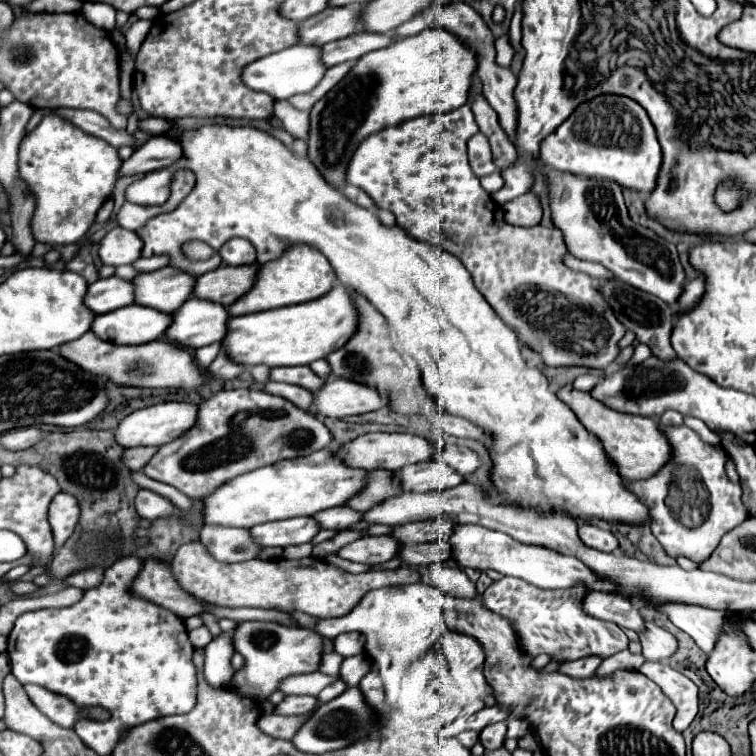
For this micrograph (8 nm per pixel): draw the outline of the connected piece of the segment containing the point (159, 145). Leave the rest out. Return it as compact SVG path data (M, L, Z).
M151 137L145 145L133 151L129 159L119 167L119 177L131 177L137 173L149 173L161 167L171 165L181 157L181 147L171 137Z

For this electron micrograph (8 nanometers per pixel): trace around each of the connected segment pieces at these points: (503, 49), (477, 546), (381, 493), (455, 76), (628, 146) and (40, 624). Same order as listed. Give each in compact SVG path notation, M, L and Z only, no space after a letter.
M509 33L501 35L495 41L495 47L497 47L497 63L503 65L503 67L511 67L513 55L515 55L515 47L509 43Z
M457 523L453 527L453 535L449 537L449 547L451 547L451 559L467 569L477 569L477 571L487 571L487 569L495 569L501 575L509 575L509 577L519 577L535 587L541 589L565 589L565 587L573 587L581 581L585 581L585 585L591 591L605 591L611 593L615 591L615 585L607 583L607 581L599 581L581 561L577 561L575 557L565 557L553 549L547 547L539 547L539 545L525 545L513 537L509 537L507 533L501 531L493 531L481 525L461 525Z
M369 471L365 477L365 487L349 501L345 503L347 507L353 507L355 511L367 511L375 503L393 497L401 493L401 489L395 485L393 473L391 471Z
M425 29L419 35L363 55L343 81L311 109L307 137L309 161L329 185L343 189L347 185L345 171L349 159L367 135L415 117L447 113L461 107L467 101L475 67L477 59L473 51L443 29Z
M599 95L581 103L561 127L541 143L541 163L555 171L603 177L633 191L649 193L661 165L661 149L647 111L625 95Z
M123 557L119 559L113 567L109 567L105 571L105 579L99 587L93 587L93 589L87 589L83 599L71 607L63 607L63 609L39 609L39 611L29 611L29 613L23 613L17 621L15 621L15 627L13 631L9 633L9 639L7 639L7 655L11 659L11 667L13 667L13 675L19 679L19 683L27 685L27 683L35 683L35 685L43 685L47 687L49 691L53 693L61 693L65 697L69 697L73 703L81 705L81 707L105 707L111 711L111 717L106 721L83 721L79 723L81 725L81 739L85 743L89 743L89 747L93 751L97 751L99 755L111 755L113 753L113 747L117 747L117 741L121 741L121 737L137 727L137 725L143 725L147 721L153 721L153 719L159 719L159 717L167 717L167 715L179 715L179 713L189 713L195 703L197 703L197 677L195 677L195 665L193 665L193 645L187 637L187 629L185 629L185 623L181 617L173 615L171 611L165 611L163 607L157 607L145 599L139 599L135 595L131 595L131 581L135 579L135 575L141 571L141 561L137 557Z

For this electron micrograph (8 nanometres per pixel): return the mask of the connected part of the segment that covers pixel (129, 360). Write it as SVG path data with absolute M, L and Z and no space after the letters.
M87 331L81 339L65 343L59 347L65 359L71 359L81 369L107 375L113 383L119 385L133 385L133 387L177 387L177 389L193 389L203 383L203 377L189 355L187 349L169 343L167 339L157 339L145 345L113 345L107 341L97 339L91 331Z

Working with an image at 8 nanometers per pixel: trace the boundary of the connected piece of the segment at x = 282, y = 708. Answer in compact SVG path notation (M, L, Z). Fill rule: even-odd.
M287 695L283 699L283 703L279 703L275 707L275 713L277 715L305 715L309 711L313 711L317 705L317 699L315 697L307 697L307 695Z

